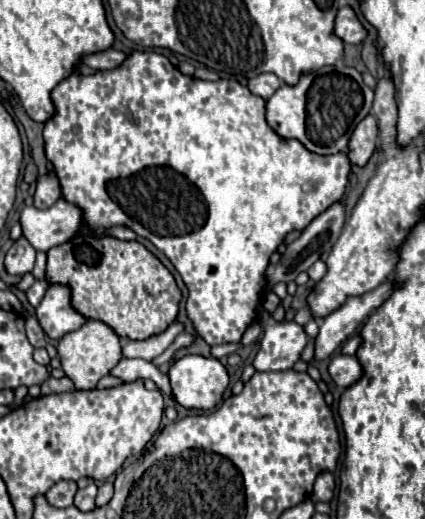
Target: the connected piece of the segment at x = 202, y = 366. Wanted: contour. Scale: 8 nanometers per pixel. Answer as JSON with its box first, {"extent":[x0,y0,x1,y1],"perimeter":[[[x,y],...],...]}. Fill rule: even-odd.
{"extent":[168,356,228,410],"perimeter":[[[184,356],[170,366],[168,372],[174,400],[190,410],[212,410],[222,402],[222,396],[228,388],[228,372],[216,358],[204,356]]]}

